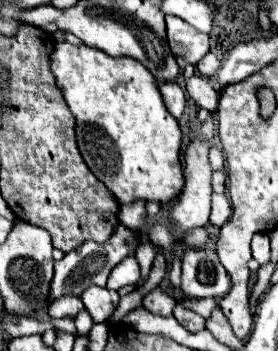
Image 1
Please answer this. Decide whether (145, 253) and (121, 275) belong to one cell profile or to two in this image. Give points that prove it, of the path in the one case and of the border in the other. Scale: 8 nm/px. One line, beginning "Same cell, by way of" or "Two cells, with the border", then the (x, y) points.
Two cells, with the border (135, 252), (134, 256), (136, 257), (136, 260), (138, 261), (138, 264), (141, 268), (140, 281), (135, 285)

